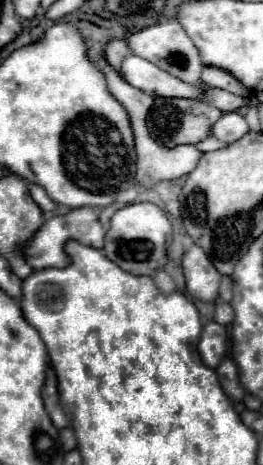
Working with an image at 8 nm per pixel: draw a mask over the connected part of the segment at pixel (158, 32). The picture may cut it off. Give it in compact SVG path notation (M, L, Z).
M168 19L168 21L158 21L156 25L144 27L138 33L128 35L128 47L130 47L130 51L134 55L138 55L142 59L148 59L150 63L154 63L162 71L178 77L184 83L200 83L202 61L200 61L200 55L196 51L196 45L184 33L184 29L180 27L180 23Z

